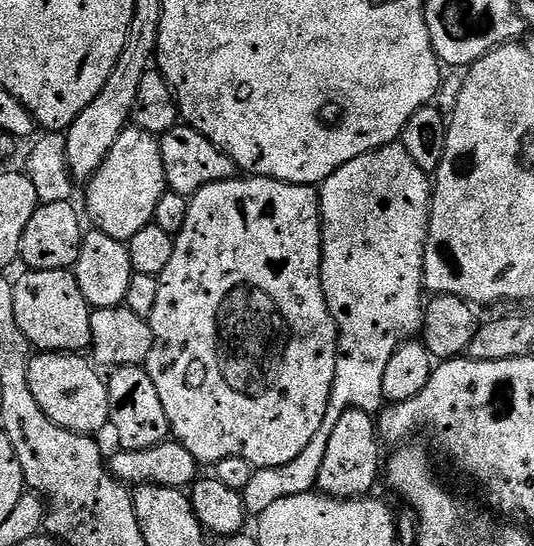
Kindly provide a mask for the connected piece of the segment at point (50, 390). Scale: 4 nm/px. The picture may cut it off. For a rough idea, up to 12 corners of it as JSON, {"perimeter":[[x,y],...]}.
{"perimeter":[[65,352],[31,359],[32,398],[56,426],[98,434],[107,381]]}

